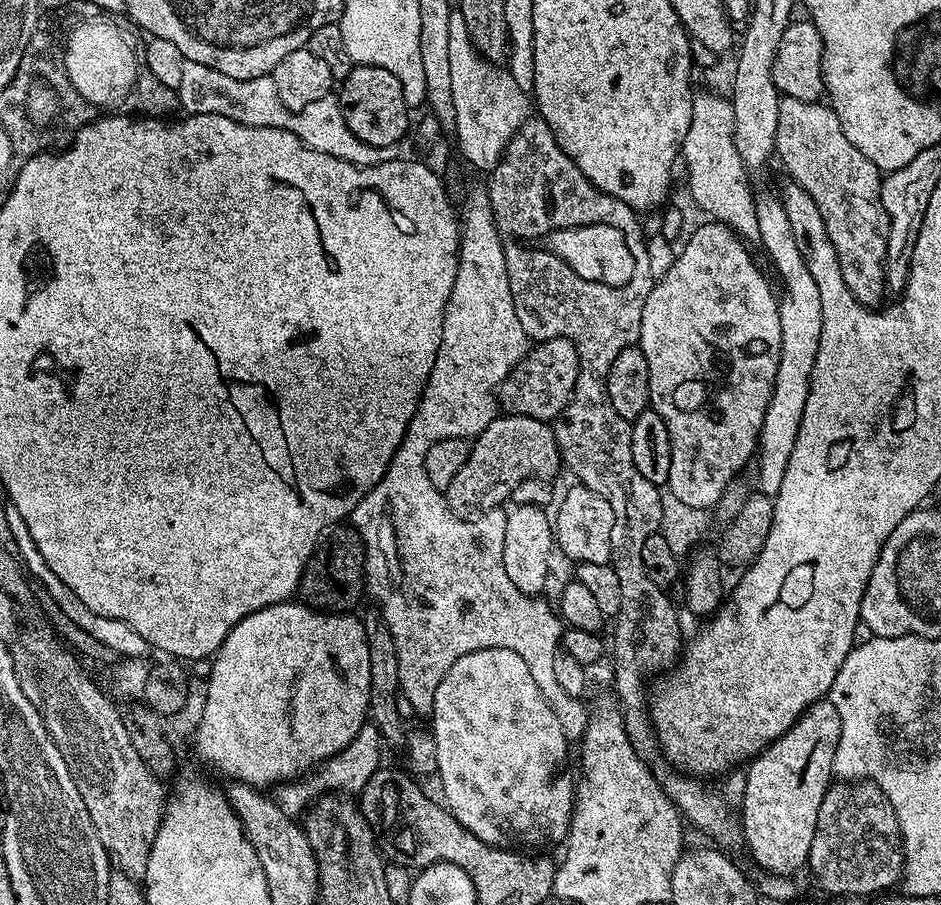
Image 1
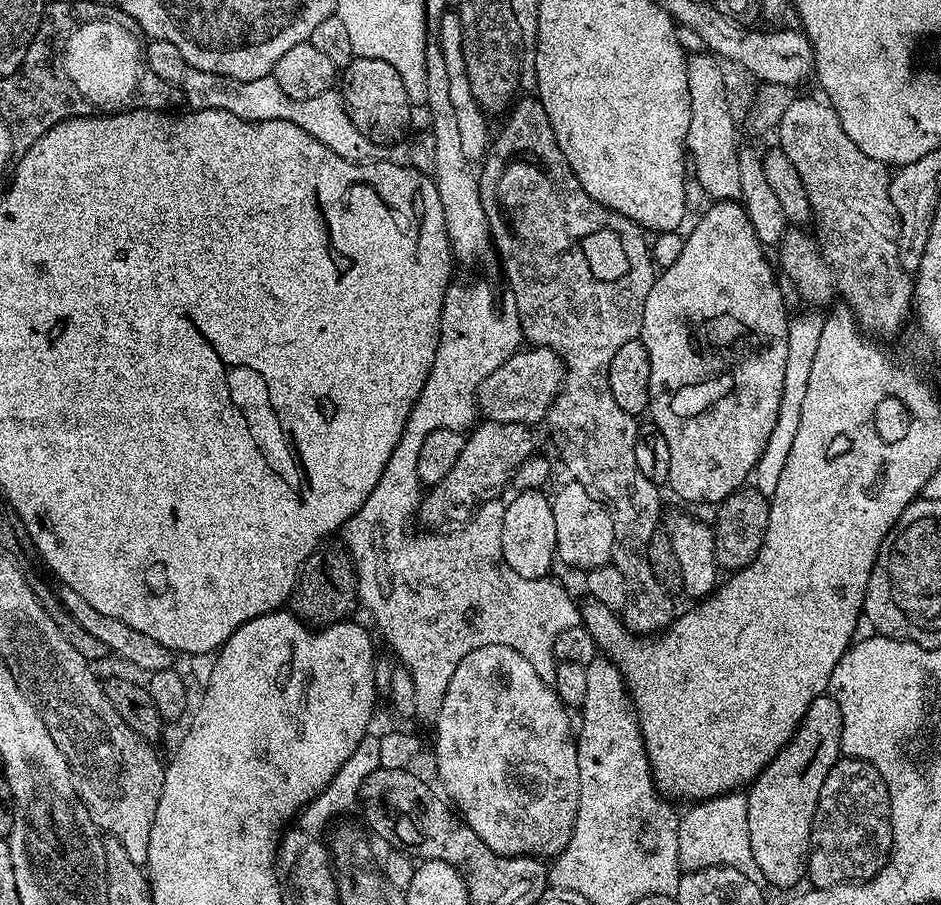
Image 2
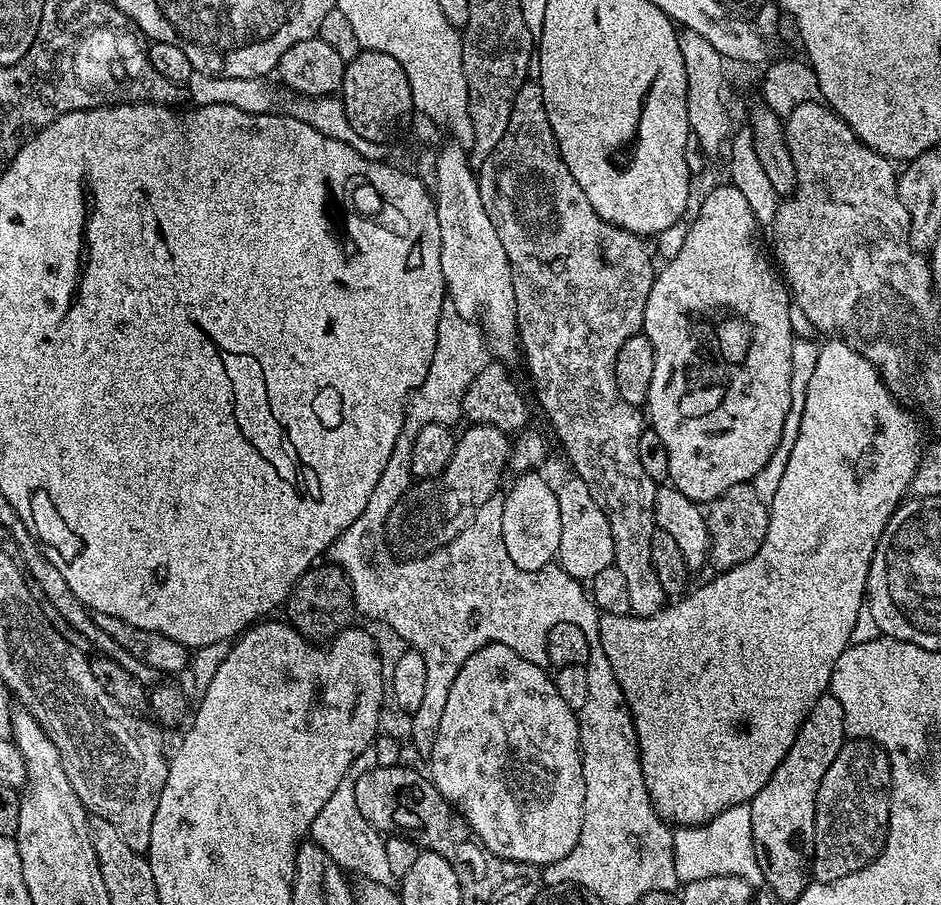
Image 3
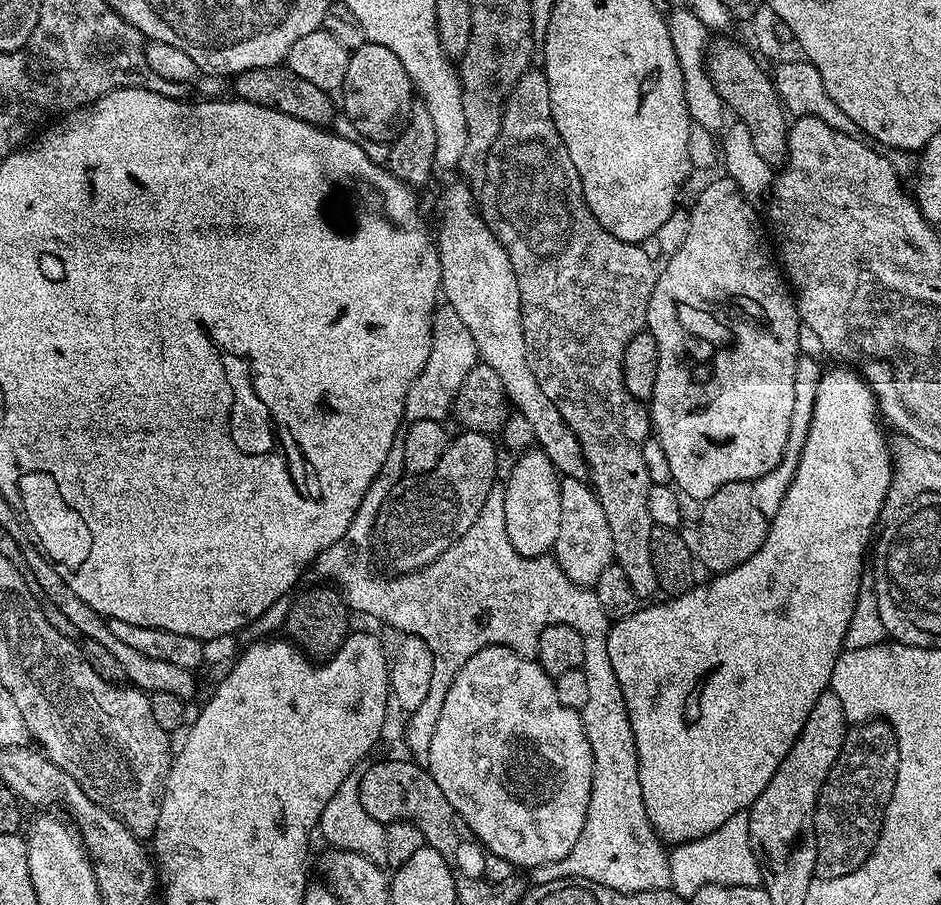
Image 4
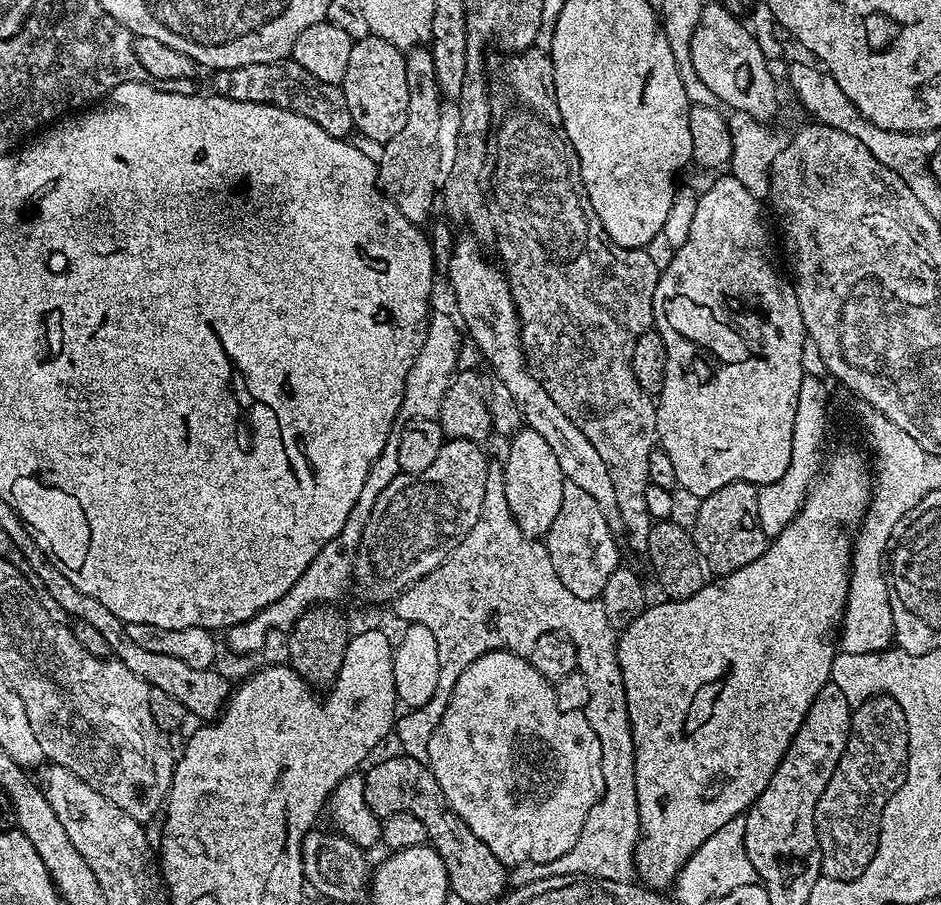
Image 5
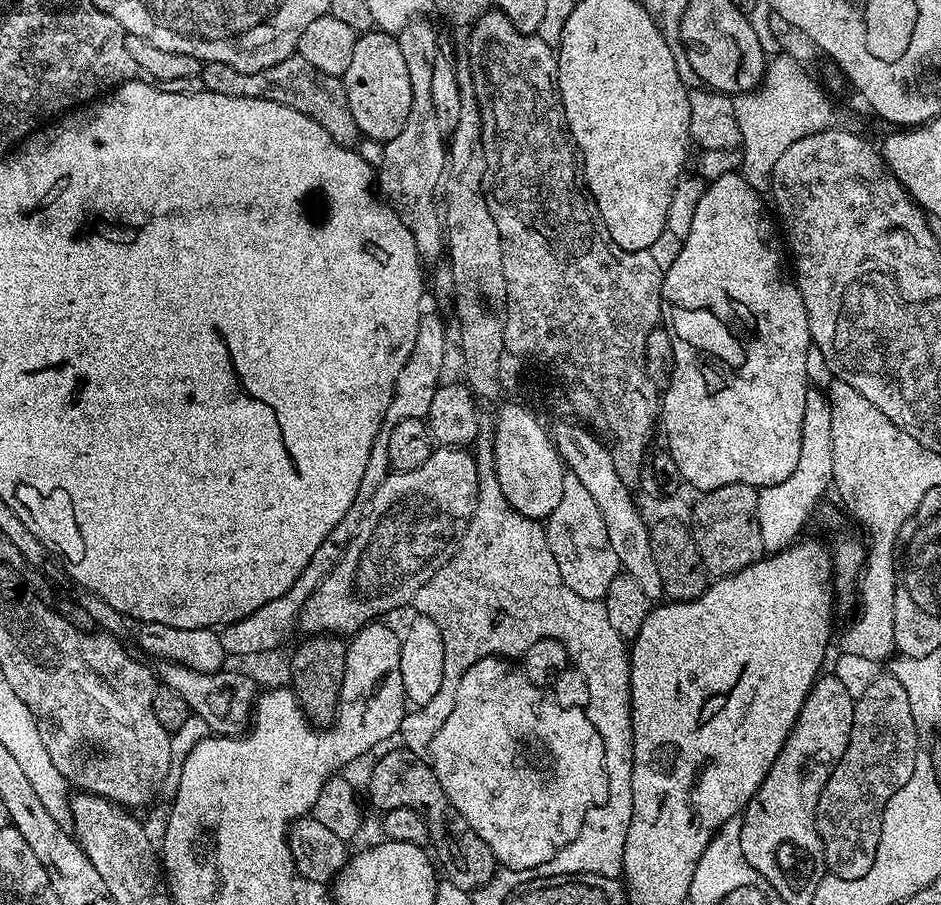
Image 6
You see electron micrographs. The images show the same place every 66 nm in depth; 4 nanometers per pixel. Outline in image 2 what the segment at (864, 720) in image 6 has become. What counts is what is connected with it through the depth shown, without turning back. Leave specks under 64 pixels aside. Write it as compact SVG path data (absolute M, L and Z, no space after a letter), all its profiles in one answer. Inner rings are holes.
M841 758L836 761L835 766L826 774L826 782L822 782L822 794L818 798L818 806L814 810L814 822L812 823L812 844L808 847L808 870L807 879L812 888L833 888L839 884L850 884L853 882L863 882L873 880L876 875L884 868L892 855L892 794L888 792L886 782L882 774L870 762L865 760L854 760L851 758Z

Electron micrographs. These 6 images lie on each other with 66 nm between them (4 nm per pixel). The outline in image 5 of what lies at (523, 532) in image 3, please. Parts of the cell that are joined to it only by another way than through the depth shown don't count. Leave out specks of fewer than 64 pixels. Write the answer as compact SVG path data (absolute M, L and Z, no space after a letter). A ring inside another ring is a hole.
M524 426L507 441L508 457L504 460L504 477L502 483L506 490L506 502L516 515L518 526L533 538L547 537L558 510L562 510L562 490L565 478L554 450L550 450L545 440L533 428Z

